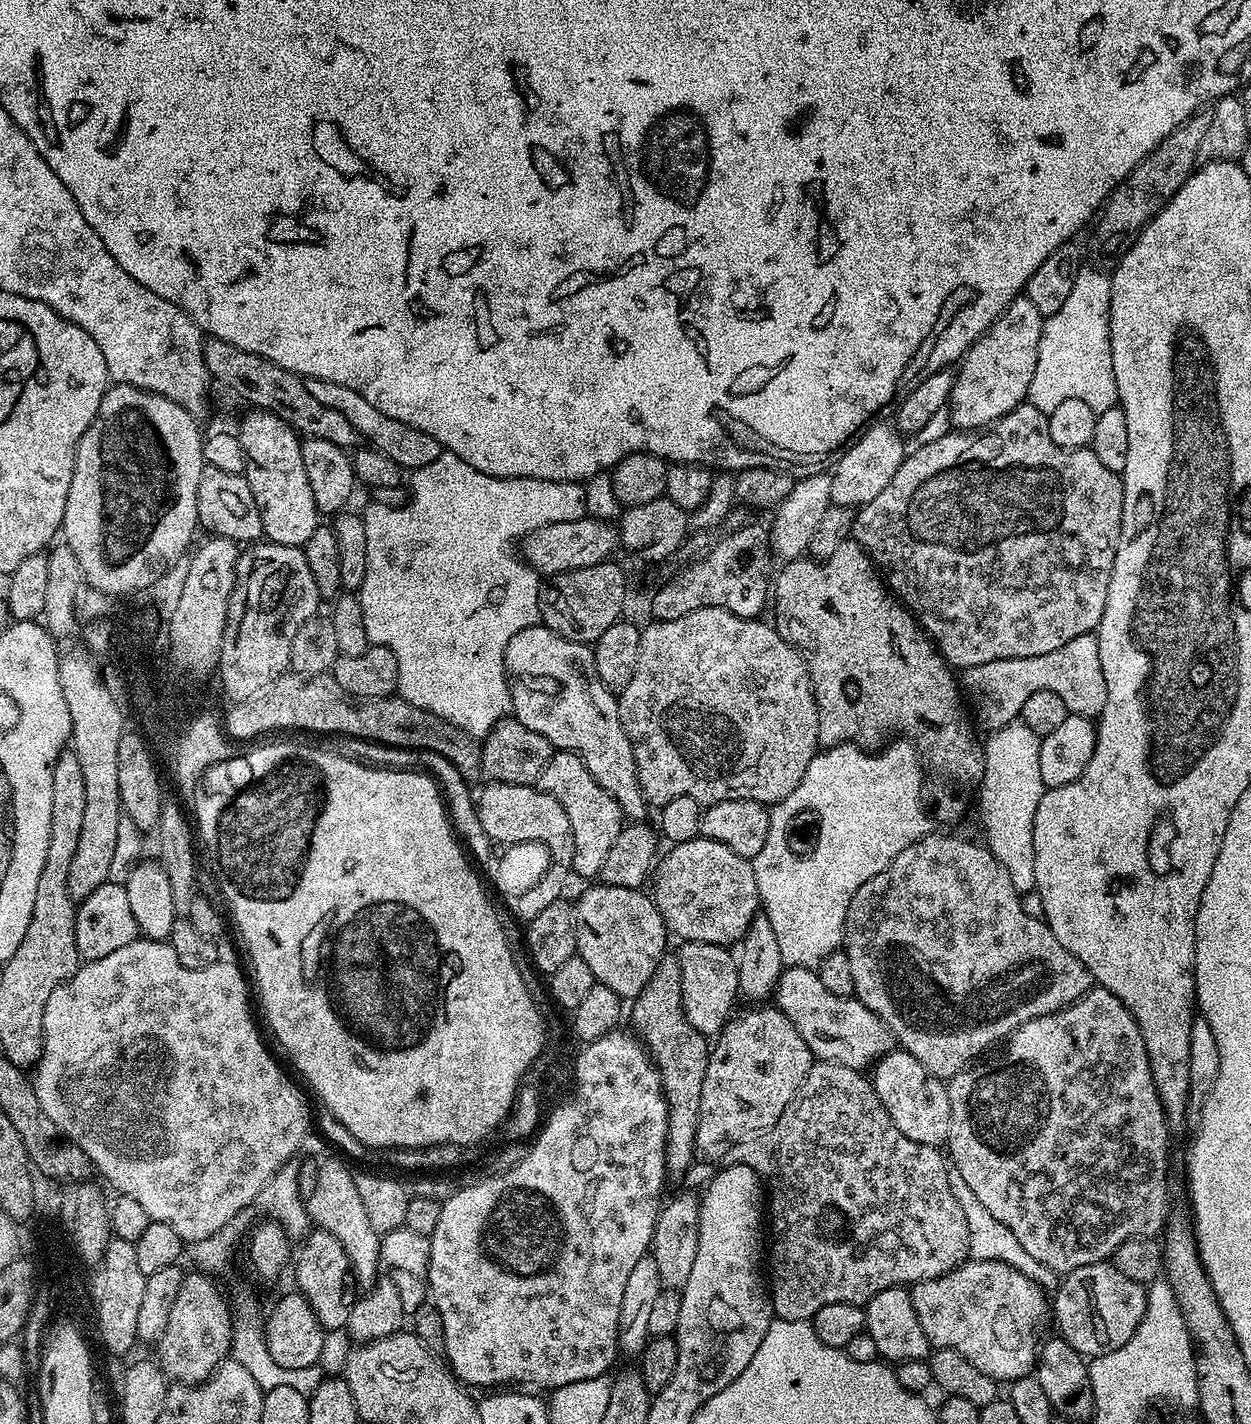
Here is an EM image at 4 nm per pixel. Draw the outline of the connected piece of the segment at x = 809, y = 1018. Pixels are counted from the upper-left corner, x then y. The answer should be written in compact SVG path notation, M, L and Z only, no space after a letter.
M785 967L776 983L774 1004L786 1018L790 1018L794 1030L802 1034L802 1042L806 1042L817 1061L868 1070L893 1047L892 1033L863 1002L826 990L819 971L811 968Z

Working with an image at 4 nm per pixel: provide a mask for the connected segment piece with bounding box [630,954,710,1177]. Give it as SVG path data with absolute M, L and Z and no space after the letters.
M665 954L657 962L654 974L650 974L650 980L631 1004L631 1031L648 1049L653 1064L660 1072L664 1097L668 1103L668 1170L673 1177L680 1176L694 1161L698 1110L702 1102L702 1078L706 1078L710 1040L694 1030L694 1026L690 1026L690 1022L684 1017L679 955Z

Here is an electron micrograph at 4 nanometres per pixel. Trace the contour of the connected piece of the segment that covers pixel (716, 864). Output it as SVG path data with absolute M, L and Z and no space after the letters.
M703 838L673 844L667 850L669 852L665 856L663 853L655 865L650 880L650 895L656 901L656 909L662 914L669 933L673 937L681 936L681 941L694 944L739 945L750 922L762 908L751 859L734 854L734 850L730 850L730 846L722 846L722 842Z

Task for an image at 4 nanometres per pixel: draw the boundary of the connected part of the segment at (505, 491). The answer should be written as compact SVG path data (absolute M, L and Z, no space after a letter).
M441 451L430 466L422 466L411 473L412 486L408 503L400 508L390 509L378 502L372 502L362 512L366 526L366 578L358 589L358 599L362 606L362 622L366 622L366 634L372 644L386 646L398 658L398 682L396 692L400 699L410 702L410 706L418 706L418 710L426 710L430 714L438 714L446 722L466 730L477 738L488 735L488 731L501 723L512 711L512 689L504 671L504 655L506 646L510 646L510 638L527 628L537 627L540 618L540 586L542 576L539 572L517 555L517 544L521 538L550 523L563 520L576 520L585 515L584 489L579 483L550 482L534 478L498 478L490 474L482 474L482 470L474 470L470 462L462 462L452 452Z

